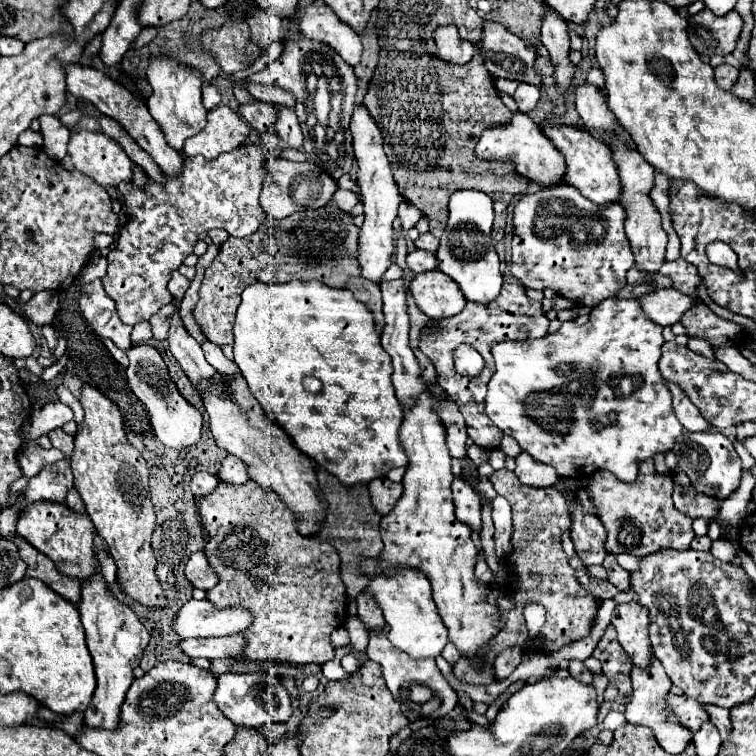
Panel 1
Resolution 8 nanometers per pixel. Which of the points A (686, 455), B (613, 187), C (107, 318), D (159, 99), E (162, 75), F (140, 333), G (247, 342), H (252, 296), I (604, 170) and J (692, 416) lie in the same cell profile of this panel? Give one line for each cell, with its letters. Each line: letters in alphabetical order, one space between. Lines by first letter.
A
B I
C
D E
F
G H
J

